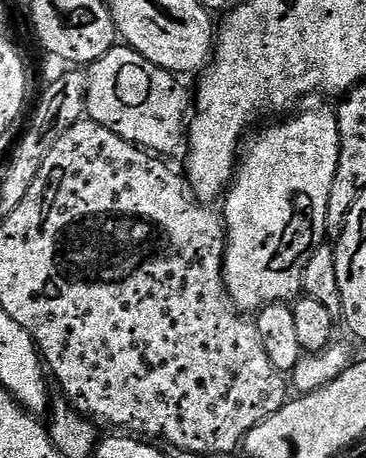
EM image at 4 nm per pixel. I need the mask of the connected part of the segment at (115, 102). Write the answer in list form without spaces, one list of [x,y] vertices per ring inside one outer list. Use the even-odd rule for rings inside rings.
[[[116,45],[104,57],[89,64],[85,76],[84,111],[93,123],[104,125],[116,137],[124,137],[124,141],[159,157],[170,157],[181,143],[183,146],[188,135],[192,95],[177,83],[175,72],[152,65],[152,61],[140,57],[131,47]]]

